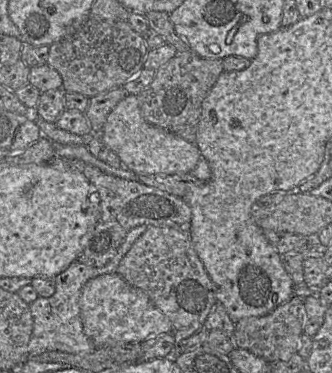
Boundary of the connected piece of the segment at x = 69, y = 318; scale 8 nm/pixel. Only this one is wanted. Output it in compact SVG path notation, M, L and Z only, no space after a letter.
M139 225L132 228L127 233L115 256L103 267L88 266L75 260L66 270L54 278L56 288L52 296L41 297L38 295L36 300L29 304L33 318L33 331L28 344L28 351L31 355L36 356L52 350L79 354L93 352L97 349L85 334L83 328L80 312L82 288L91 278L116 272L122 258L129 251L134 242L146 231L148 226L152 225Z

